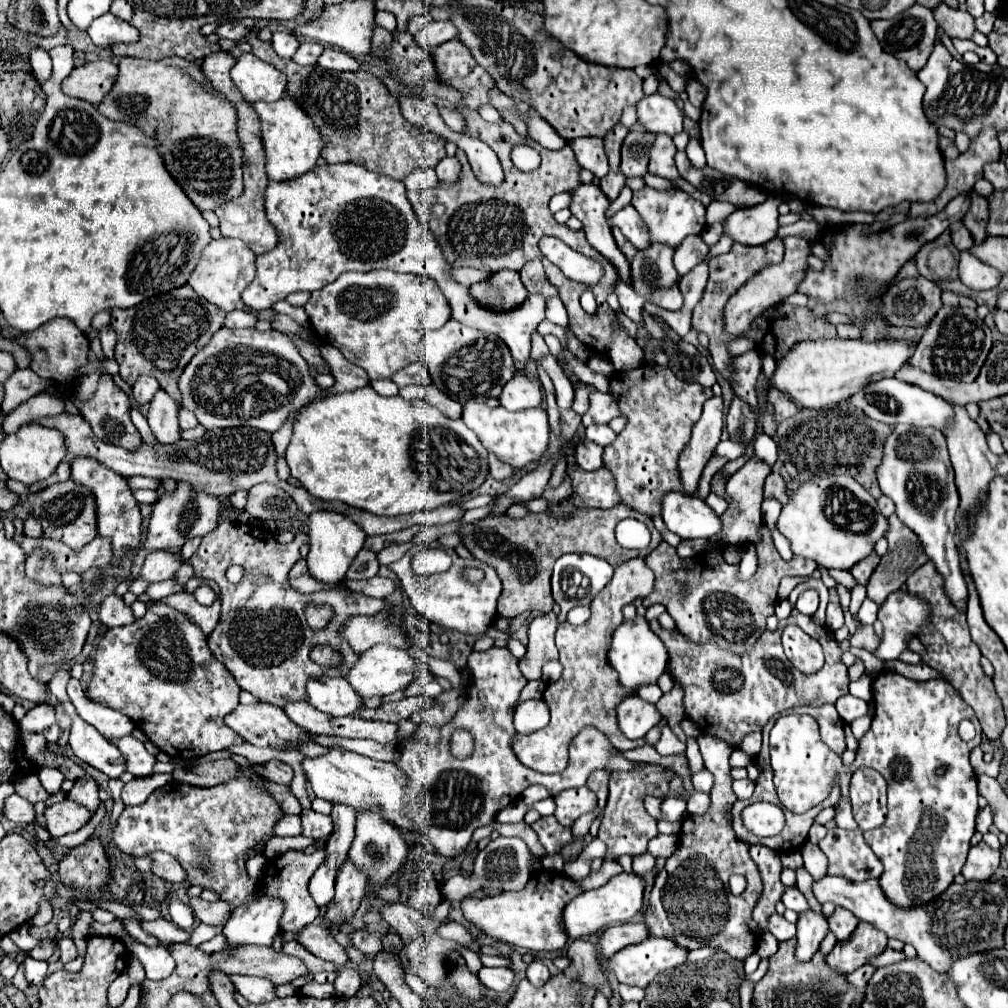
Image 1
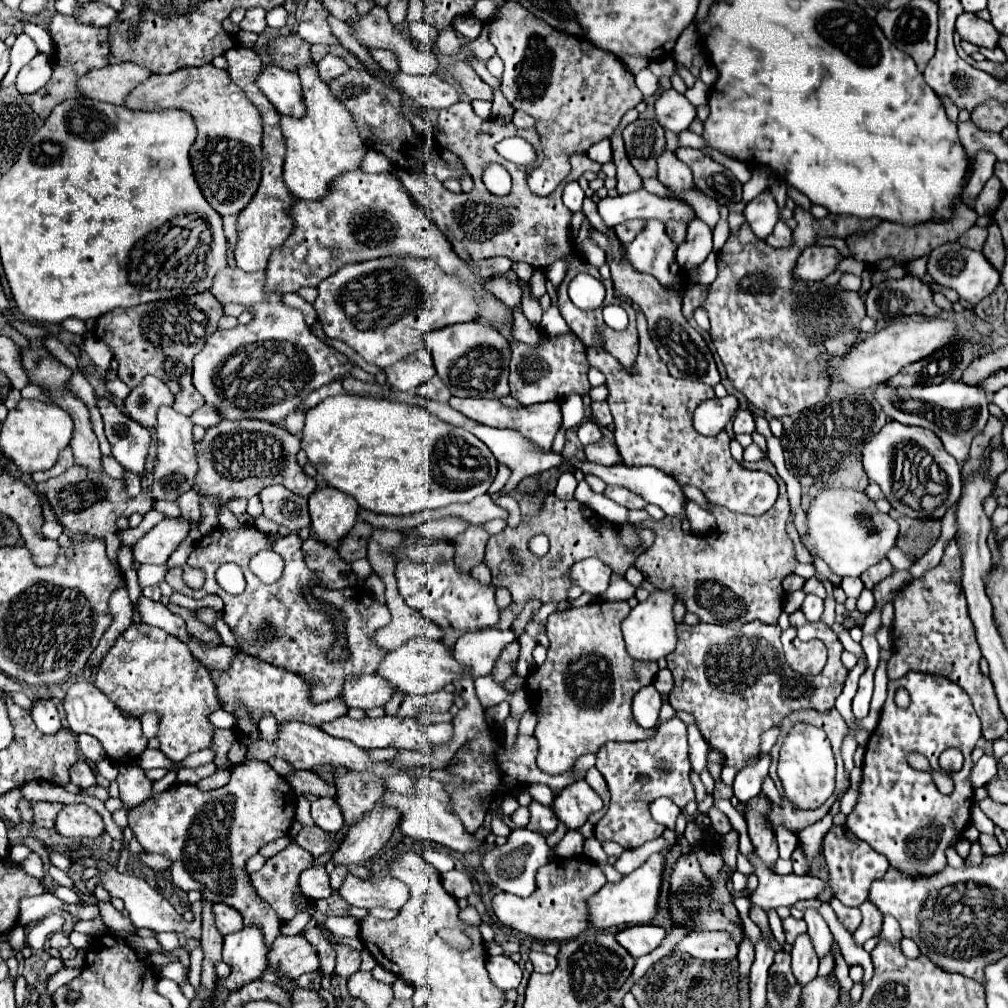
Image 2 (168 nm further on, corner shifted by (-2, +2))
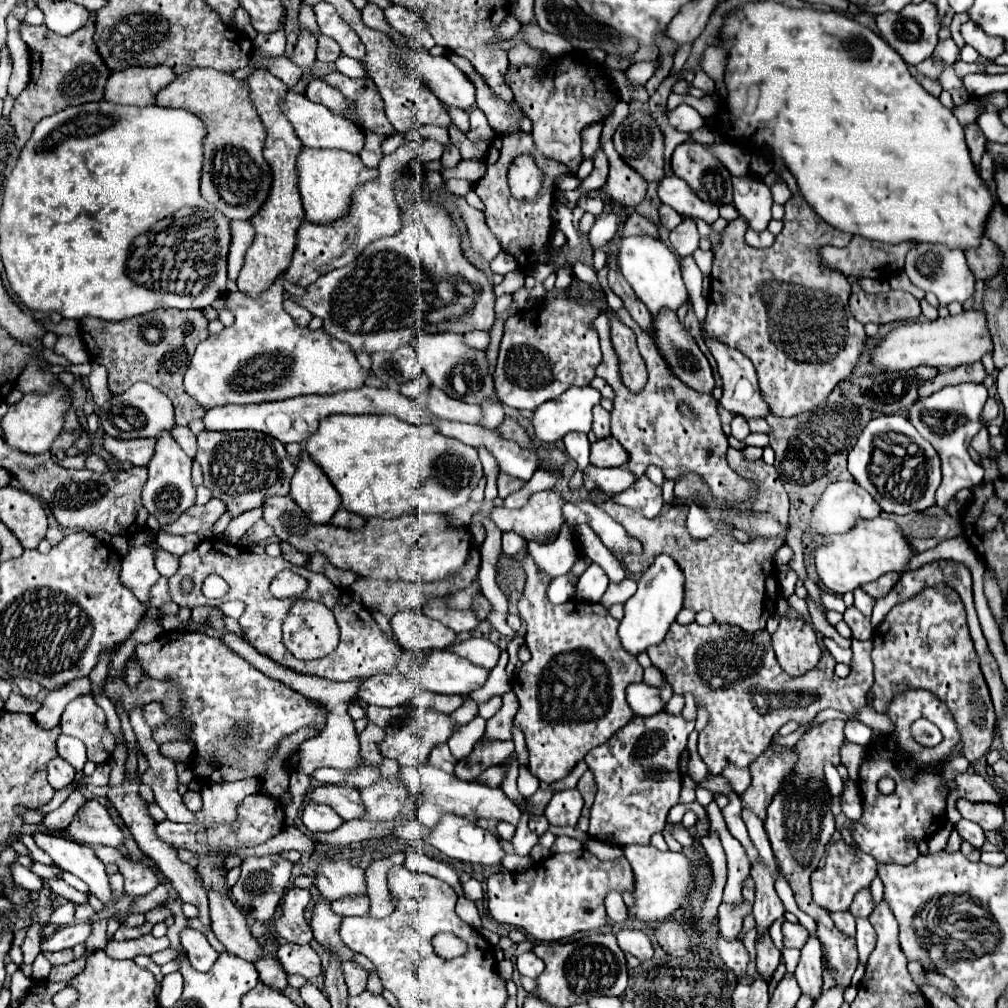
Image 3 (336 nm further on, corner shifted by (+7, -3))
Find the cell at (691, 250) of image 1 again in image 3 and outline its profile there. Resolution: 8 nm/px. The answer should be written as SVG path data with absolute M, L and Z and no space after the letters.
M683 220L673 232L671 232L671 244L675 252L683 256L691 256L699 248L699 232L693 220Z

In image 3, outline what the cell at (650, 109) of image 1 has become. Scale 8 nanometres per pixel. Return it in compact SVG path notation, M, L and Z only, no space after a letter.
M681 104L681 106L667 112L667 122L673 128L677 128L679 132L691 132L691 130L703 126L703 116L695 108Z

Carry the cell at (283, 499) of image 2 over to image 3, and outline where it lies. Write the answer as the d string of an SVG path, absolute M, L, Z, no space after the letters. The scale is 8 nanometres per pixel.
M273 496L263 502L263 520L273 526L275 536L279 536L281 542L289 542L307 554L323 552L335 566L371 578L405 580L415 584L443 580L463 566L471 550L471 538L467 530L451 528L443 514L405 514L393 520L369 518L363 530L351 532L333 524L317 526L309 522L293 498Z

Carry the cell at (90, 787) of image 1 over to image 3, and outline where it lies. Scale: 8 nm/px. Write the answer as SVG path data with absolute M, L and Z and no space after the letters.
M53 758L47 764L47 772L49 772L49 782L55 790L65 788L75 780L75 768L69 762L65 762L63 758Z

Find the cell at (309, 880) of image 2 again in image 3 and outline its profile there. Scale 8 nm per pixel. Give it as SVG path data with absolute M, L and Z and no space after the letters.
M291 888L283 900L283 916L275 920L275 932L279 938L295 944L309 944L313 938L313 930L309 922L303 918L303 910L311 902L311 892L303 888Z

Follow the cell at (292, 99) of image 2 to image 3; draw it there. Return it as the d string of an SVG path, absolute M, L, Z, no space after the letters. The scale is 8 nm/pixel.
M287 90L285 96L279 100L279 108L283 112L283 116L293 124L295 134L299 136L299 140L305 146L315 146L315 148L343 148L349 152L361 152L363 148L363 132L355 126L355 122L333 114L327 106L323 104L315 104L309 98L305 98L303 94L297 94L293 90Z

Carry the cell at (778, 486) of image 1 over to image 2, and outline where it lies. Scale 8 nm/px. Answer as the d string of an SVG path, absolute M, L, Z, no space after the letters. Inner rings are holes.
M768 459L754 463L754 469L770 473L780 485L778 501L760 517L740 515L722 505L712 505L716 531L708 535L684 535L680 521L668 521L668 517L662 521L642 521L642 527L652 529L656 539L636 559L636 569L658 589L674 587L678 599L684 601L688 611L696 613L702 623L724 623L732 627L740 627L754 619L776 623L782 613L782 599L786 599L782 579L792 573L798 563L794 559L792 539L786 533L786 523L790 519L788 495L784 481ZM722 587L728 587L728 591L722 591Z

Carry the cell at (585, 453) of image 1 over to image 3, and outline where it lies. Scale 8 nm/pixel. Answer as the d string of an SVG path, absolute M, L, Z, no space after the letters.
M609 436L591 444L589 462L593 466L603 466L603 468L623 466L627 462L627 452L623 450L623 446L619 446L619 442L615 442L615 438Z

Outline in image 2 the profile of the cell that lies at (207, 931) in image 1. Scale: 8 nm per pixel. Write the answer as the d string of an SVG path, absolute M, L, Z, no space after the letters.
M158 933L156 939L164 947L164 951L178 949L178 937L176 937L176 933Z

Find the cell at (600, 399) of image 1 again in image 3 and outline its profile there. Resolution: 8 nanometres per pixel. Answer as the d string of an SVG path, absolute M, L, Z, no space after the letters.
M599 404L593 408L593 432L597 438L609 436L609 412Z

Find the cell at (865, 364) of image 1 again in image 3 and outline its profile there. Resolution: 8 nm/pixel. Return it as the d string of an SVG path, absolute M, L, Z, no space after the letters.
M969 310L959 316L937 318L933 322L909 322L893 328L883 340L873 348L871 362L881 372L893 370L911 370L921 364L929 364L935 368L957 368L963 364L971 364L981 360L985 352L993 348L991 336L987 330L983 310Z

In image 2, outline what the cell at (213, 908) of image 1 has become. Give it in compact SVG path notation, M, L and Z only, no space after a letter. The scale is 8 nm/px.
M214 903L214 917L216 917L216 927L222 935L236 933L244 927L240 913L224 903Z

